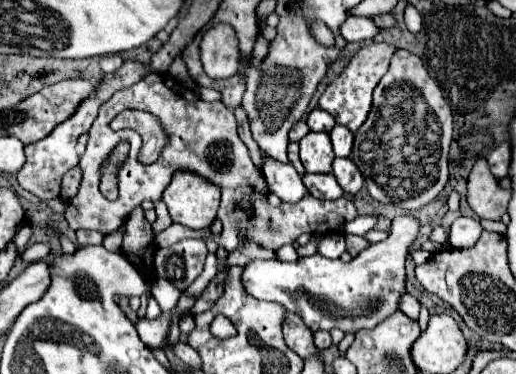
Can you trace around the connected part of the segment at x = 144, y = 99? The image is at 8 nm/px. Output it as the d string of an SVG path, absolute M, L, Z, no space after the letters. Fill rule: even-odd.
M150 73L144 79L140 79L140 83L134 83L132 87L116 91L106 103L102 103L98 117L94 119L88 135L90 135L88 147L80 159L80 167L84 171L82 185L80 185L78 195L68 201L68 209L64 213L70 229L74 229L74 231L94 229L104 235L120 231L120 227L124 225L124 217L136 205L140 205L142 201L160 199L162 191L170 183L172 173L178 169L194 171L222 187L222 204L219 206L217 218L222 221L224 227L222 227L222 233L213 235L203 233L203 229L186 229L180 224L172 223L170 227L158 234L160 248L169 247L182 239L197 238L211 239L220 247L224 247L226 251L234 251L240 245L240 241L244 237L248 237L248 239L260 243L262 247L280 249L286 243L294 243L294 239L300 237L302 233L310 233L310 235L340 233L342 225L358 215L354 203L346 201L342 197L336 201L322 201L312 195L306 195L296 205L290 205L290 203L282 203L278 207L268 205L268 185L264 181L262 171L258 167L254 167L246 145L238 137L234 113L228 107L224 107L222 101L214 101L214 103L202 101L194 91L186 89L172 75ZM124 109L148 111L148 113L156 115L160 125L164 127L164 131L168 135L168 143L164 145L164 151L156 163L152 163L152 165L138 163L136 153L139 153L142 141L136 131L110 129L110 121ZM124 140L130 143L130 151L117 172L119 196L116 201L108 201L98 191L100 169L106 163L112 149ZM206 151L208 151L208 159L206 159ZM254 187L260 187L262 191L258 193ZM254 211L256 211L256 215L254 215Z

